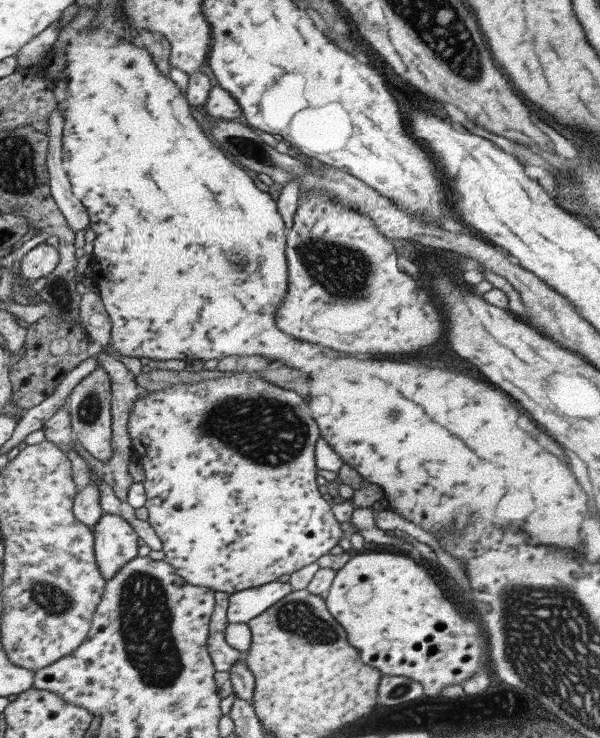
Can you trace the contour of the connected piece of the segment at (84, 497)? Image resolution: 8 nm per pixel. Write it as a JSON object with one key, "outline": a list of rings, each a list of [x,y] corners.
{"outline":[[[89,480],[81,490],[76,491],[73,499],[71,510],[75,520],[79,520],[81,524],[91,528],[101,515],[103,510],[99,508],[99,488],[97,488],[99,480]]]}

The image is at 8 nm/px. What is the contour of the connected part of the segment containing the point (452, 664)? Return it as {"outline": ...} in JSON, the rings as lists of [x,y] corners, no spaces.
{"outline":[[[370,552],[368,554],[361,553],[349,557],[349,560],[338,570],[335,571],[333,580],[322,595],[327,613],[341,626],[341,629],[345,631],[346,642],[355,648],[359,653],[359,658],[363,661],[363,664],[369,665],[372,668],[377,668],[382,676],[401,676],[403,678],[409,678],[415,680],[421,684],[421,694],[426,696],[437,696],[441,694],[441,690],[447,685],[460,685],[461,681],[469,679],[471,675],[478,669],[486,670],[489,666],[488,651],[485,640],[476,631],[475,625],[471,625],[467,621],[467,617],[463,617],[463,614],[457,610],[457,606],[453,604],[443,596],[441,588],[437,586],[437,582],[433,580],[433,576],[417,566],[411,557],[405,554],[398,553],[376,553]]]}

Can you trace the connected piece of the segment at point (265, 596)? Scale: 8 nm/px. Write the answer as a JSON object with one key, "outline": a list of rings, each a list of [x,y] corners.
{"outline":[[[276,579],[261,586],[233,592],[228,595],[226,620],[231,624],[246,624],[291,591],[288,582],[283,583]]]}

